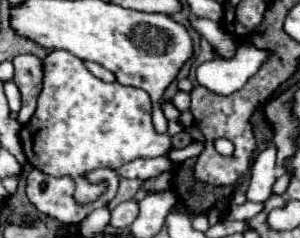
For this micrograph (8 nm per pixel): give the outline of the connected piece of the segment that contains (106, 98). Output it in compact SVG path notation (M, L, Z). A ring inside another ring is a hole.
M53 51L43 59L43 89L37 99L37 109L27 125L21 127L21 145L27 153L27 143L31 139L33 157L27 161L39 171L51 177L73 177L81 181L89 171L99 167L117 169L133 159L151 159L167 155L171 149L171 137L159 135L151 123L151 99L145 91L137 87L125 87L121 83L105 83L91 75L81 59L69 55L67 51Z

